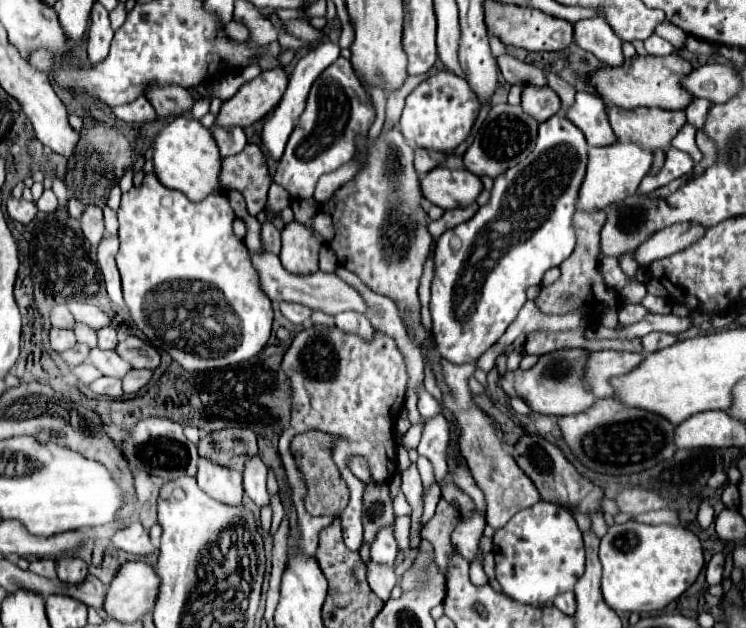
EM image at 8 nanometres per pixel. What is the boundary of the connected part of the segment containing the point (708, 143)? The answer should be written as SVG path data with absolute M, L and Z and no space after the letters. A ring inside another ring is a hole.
M702 129L696 133L696 143L698 143L698 147L702 149L702 153L706 155L704 161L700 161L700 163L694 167L694 175L700 175L706 167L712 167L712 165L718 161L718 149L716 149L716 143L714 143Z

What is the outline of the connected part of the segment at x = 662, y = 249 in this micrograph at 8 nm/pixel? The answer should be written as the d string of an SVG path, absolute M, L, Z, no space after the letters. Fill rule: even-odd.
M670 225L662 231L658 231L654 237L650 237L650 241L642 243L636 251L634 251L634 261L640 267L648 267L652 261L668 257L676 251L682 251L684 247L688 247L690 243L698 241L704 235L704 227L700 225Z

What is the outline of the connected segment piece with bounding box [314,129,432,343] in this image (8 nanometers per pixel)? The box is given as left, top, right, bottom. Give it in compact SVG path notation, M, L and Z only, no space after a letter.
M396 129L374 141L364 137L356 143L358 155L364 155L368 149L366 165L320 207L314 217L314 229L324 237L326 245L336 251L342 267L356 273L370 289L390 297L400 313L404 309L412 311L416 339L424 343L428 333L420 323L420 301L416 289L432 237L426 229L428 215L422 207L424 199L412 163L414 149L406 145L402 133Z

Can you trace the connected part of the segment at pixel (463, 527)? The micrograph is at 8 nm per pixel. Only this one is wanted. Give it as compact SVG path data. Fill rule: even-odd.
M474 509L472 515L468 519L462 519L450 533L454 551L460 553L468 563L476 561L476 557L480 555L480 537L482 537L484 527L486 523L484 523L482 513Z

